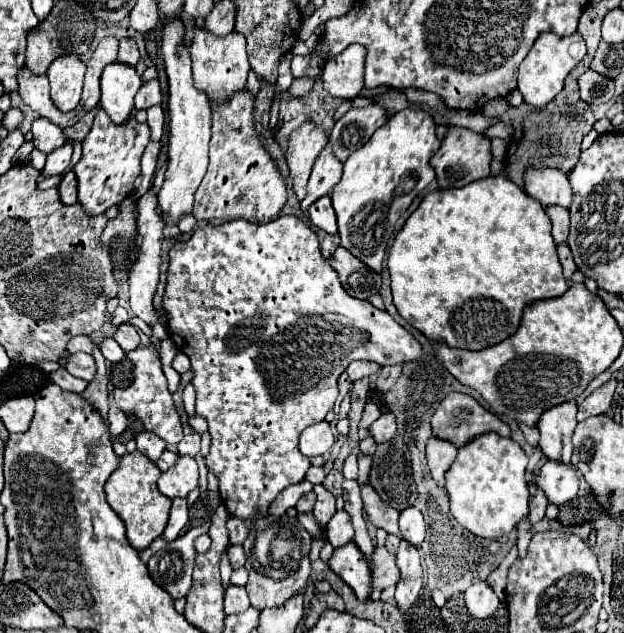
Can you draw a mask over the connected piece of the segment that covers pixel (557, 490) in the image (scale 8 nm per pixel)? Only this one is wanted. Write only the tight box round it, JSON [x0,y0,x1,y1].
[533,459,579,505]

